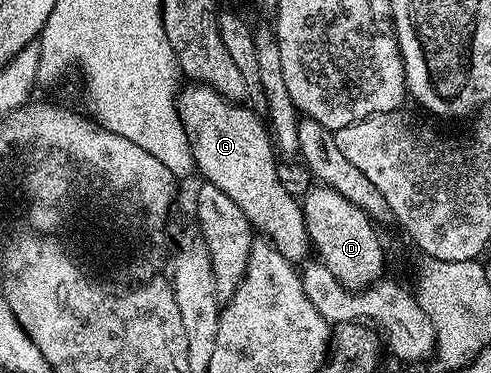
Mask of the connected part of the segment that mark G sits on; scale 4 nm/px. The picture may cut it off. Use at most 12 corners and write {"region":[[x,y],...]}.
{"region":[[198,83],[178,106],[202,180],[293,263],[313,246],[264,118]]}

